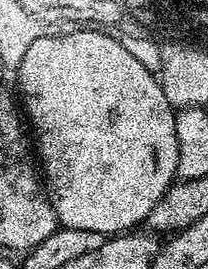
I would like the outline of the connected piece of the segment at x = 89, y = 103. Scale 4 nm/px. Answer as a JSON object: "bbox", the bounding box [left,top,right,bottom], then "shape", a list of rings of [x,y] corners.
{"bbox":[17,28,179,235],"shape":[[[76,28],[74,30],[75,33],[63,33],[60,37],[51,37],[51,35],[44,35],[41,39],[37,39],[37,43],[33,43],[33,47],[29,47],[28,53],[25,54],[25,59],[19,64],[19,68],[17,70],[17,76],[19,76],[19,89],[23,92],[23,101],[22,104],[25,106],[26,116],[29,118],[31,116],[31,121],[35,124],[35,133],[39,136],[39,149],[37,145],[37,153],[43,156],[43,165],[41,161],[41,169],[47,172],[47,181],[45,177],[45,189],[49,194],[49,200],[51,202],[51,208],[55,210],[55,219],[56,222],[64,229],[80,229],[81,231],[93,231],[94,233],[105,233],[108,235],[119,235],[124,231],[131,231],[136,228],[135,225],[141,222],[144,222],[147,218],[149,211],[153,209],[155,204],[157,203],[157,199],[161,199],[161,195],[165,195],[165,191],[167,188],[173,184],[176,180],[178,171],[179,171],[179,148],[177,147],[177,131],[175,130],[175,114],[176,110],[167,101],[165,95],[162,93],[162,87],[160,85],[160,78],[156,76],[154,72],[150,68],[142,66],[141,63],[133,57],[133,55],[129,55],[128,51],[125,51],[124,47],[122,47],[121,43],[115,42],[109,35],[98,33],[97,31],[87,30]]]}

